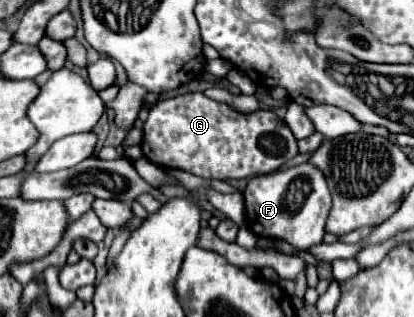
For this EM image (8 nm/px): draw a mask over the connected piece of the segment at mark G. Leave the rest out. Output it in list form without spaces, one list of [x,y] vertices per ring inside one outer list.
[[[190,92],[190,94],[180,94],[174,98],[160,100],[150,108],[150,116],[144,122],[142,152],[150,162],[162,168],[178,168],[202,178],[226,180],[226,178],[258,176],[278,170],[282,164],[286,164],[298,154],[298,140],[292,136],[290,128],[286,128],[286,122],[280,120],[272,110],[258,108],[256,112],[244,114],[234,110],[226,102],[210,100],[200,92]]]

